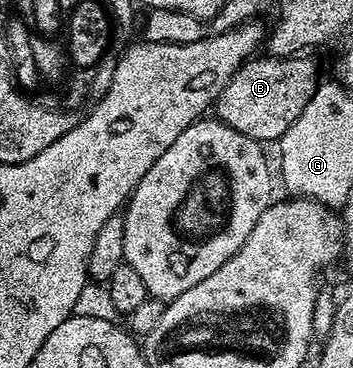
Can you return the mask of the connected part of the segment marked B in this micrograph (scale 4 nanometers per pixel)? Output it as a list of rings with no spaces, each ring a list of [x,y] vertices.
[[[266,56],[267,58],[252,57],[243,63],[243,67],[225,84],[221,96],[217,99],[213,107],[214,117],[224,122],[229,128],[237,128],[241,136],[249,136],[254,142],[260,144],[278,143],[285,132],[305,112],[305,104],[315,95],[315,90],[321,85],[318,76],[319,70],[315,67],[315,62],[307,56]]]

